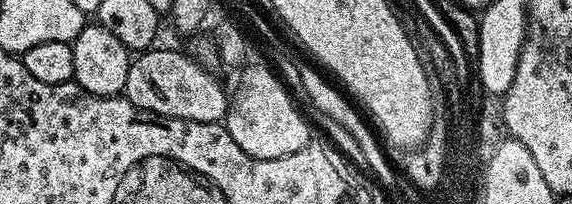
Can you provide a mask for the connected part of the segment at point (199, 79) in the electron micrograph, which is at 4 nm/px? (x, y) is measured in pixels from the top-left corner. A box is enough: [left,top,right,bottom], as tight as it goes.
[122,49,229,123]

